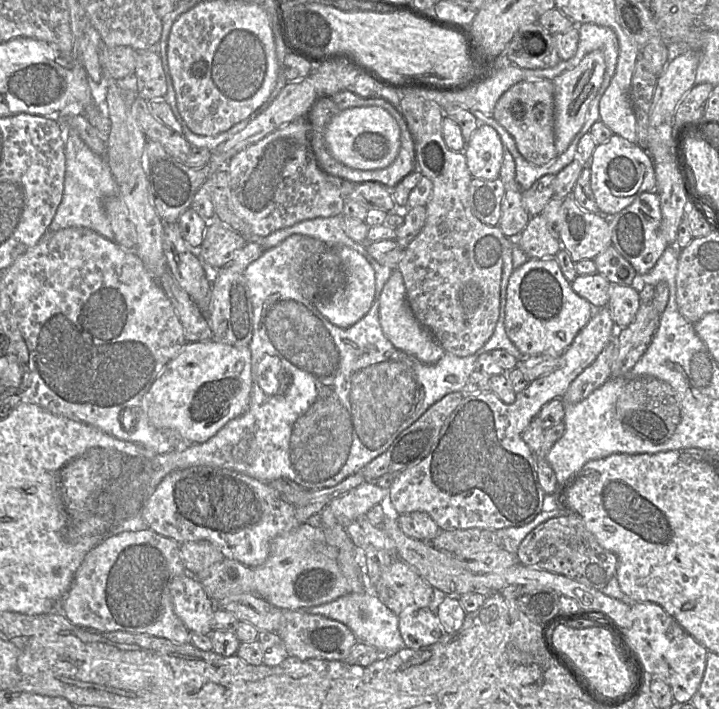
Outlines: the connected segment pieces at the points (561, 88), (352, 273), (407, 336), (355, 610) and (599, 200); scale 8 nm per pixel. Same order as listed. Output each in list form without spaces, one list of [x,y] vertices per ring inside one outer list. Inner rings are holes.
[[[595,50],[587,54],[576,66],[565,70],[552,80],[554,86],[554,145],[556,153],[562,154],[583,127],[589,107],[597,93],[605,73],[603,52]]]
[[[336,247],[346,273],[346,284],[341,292],[328,300],[316,302],[317,309],[329,322],[340,328],[348,328],[363,318],[373,305],[375,296],[375,271],[367,259],[350,247]]]
[[[398,269],[383,287],[379,300],[380,325],[386,338],[398,349],[412,354],[426,364],[436,363],[445,354],[445,350],[415,318],[407,301],[403,276]]]
[[[374,591],[363,594],[349,594],[330,603],[304,609],[315,615],[325,616],[346,625],[358,642],[377,648],[382,655],[390,655],[405,648],[399,631],[399,616],[387,608]]]
[[[613,134],[606,143],[596,146],[587,167],[590,169],[590,185],[595,202],[599,213],[604,216],[617,214],[632,204],[640,194],[656,188],[651,156],[636,143],[618,135]]]

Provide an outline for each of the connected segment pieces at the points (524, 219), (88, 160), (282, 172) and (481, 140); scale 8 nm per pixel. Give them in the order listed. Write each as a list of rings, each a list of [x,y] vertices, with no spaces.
[[[506,185],[506,191],[501,203],[501,217],[498,227],[503,234],[515,239],[526,227],[531,216],[522,205],[522,190],[519,185]]]
[[[70,129],[64,148],[66,171],[63,198],[46,235],[51,235],[61,229],[77,227],[90,229],[114,241],[113,231],[103,203],[106,198],[118,195],[117,184],[104,157],[94,153],[74,129]]]
[[[299,119],[238,152],[225,168],[229,172],[229,208],[248,226],[247,241],[261,240],[304,220],[342,215],[346,199],[317,170]]]
[[[480,124],[463,151],[473,178],[496,180],[500,177],[505,147],[497,131]]]

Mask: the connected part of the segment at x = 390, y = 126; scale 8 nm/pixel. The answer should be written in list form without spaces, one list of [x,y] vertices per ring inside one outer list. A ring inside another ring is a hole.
[[[378,106],[347,108],[330,119],[325,130],[325,148],[343,165],[360,170],[384,169],[396,159],[401,133],[396,120]]]

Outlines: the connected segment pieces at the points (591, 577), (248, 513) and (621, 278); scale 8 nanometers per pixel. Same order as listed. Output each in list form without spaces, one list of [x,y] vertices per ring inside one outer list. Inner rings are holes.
[[[575,513],[541,523],[526,535],[515,555],[522,565],[564,575],[598,590],[615,577],[618,564],[617,556],[598,543],[583,519]]]
[[[194,466],[166,475],[145,502],[140,515],[147,528],[162,536],[180,544],[209,542],[218,547],[225,558],[237,560],[251,568],[256,568],[267,560],[273,539],[291,532],[300,525],[295,507],[281,499],[268,482],[211,466]]]
[[[612,246],[593,259],[597,273],[612,285],[630,286],[638,275],[633,266]]]

